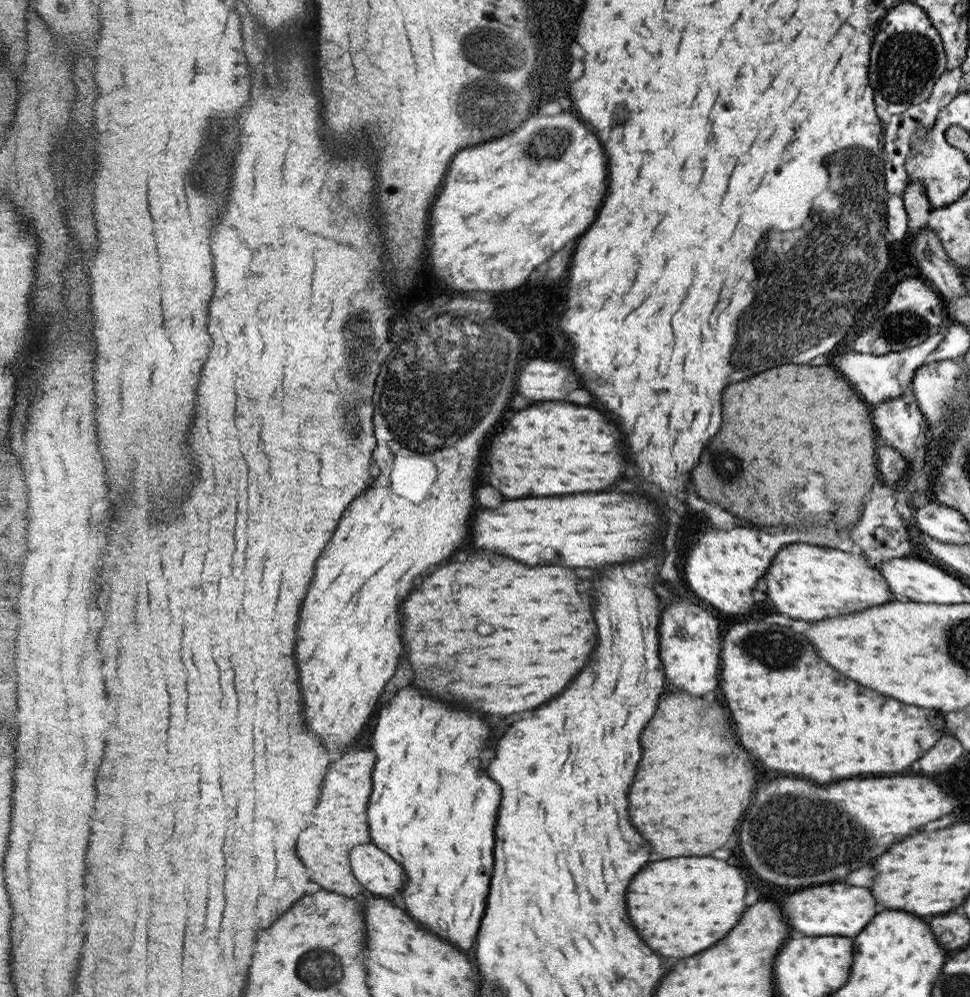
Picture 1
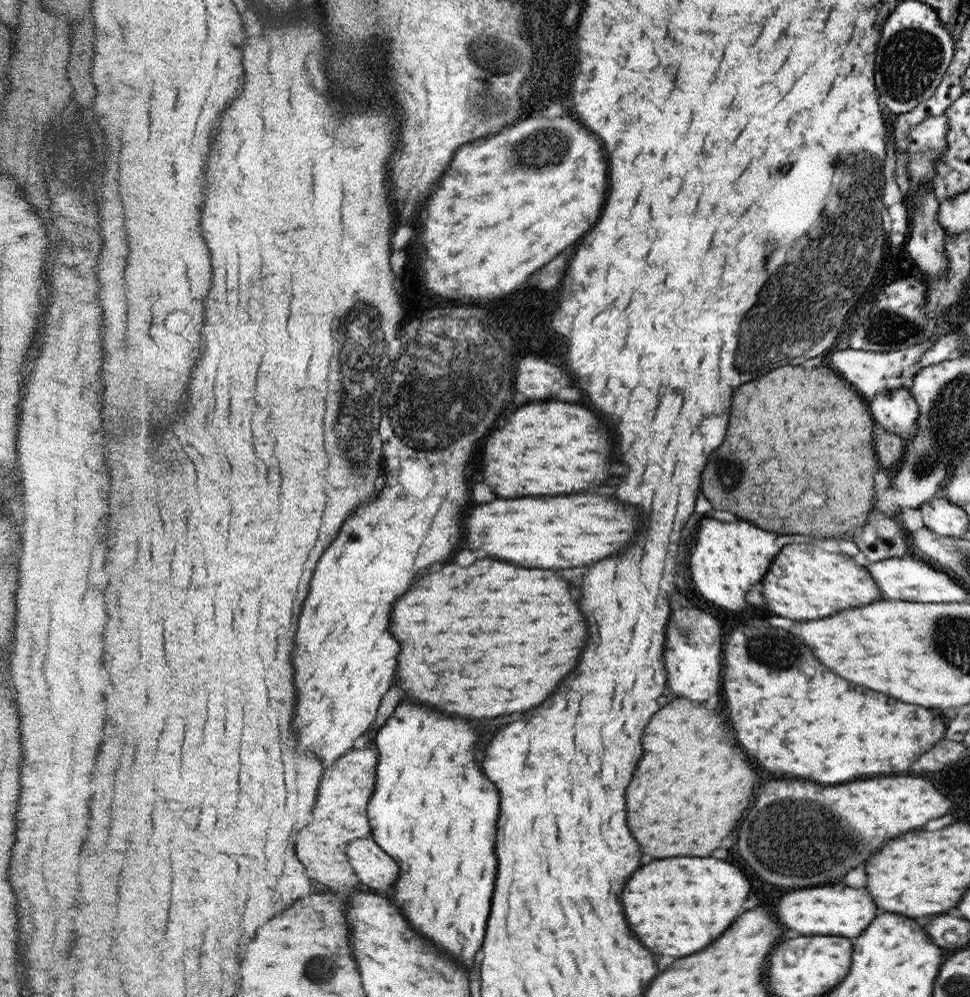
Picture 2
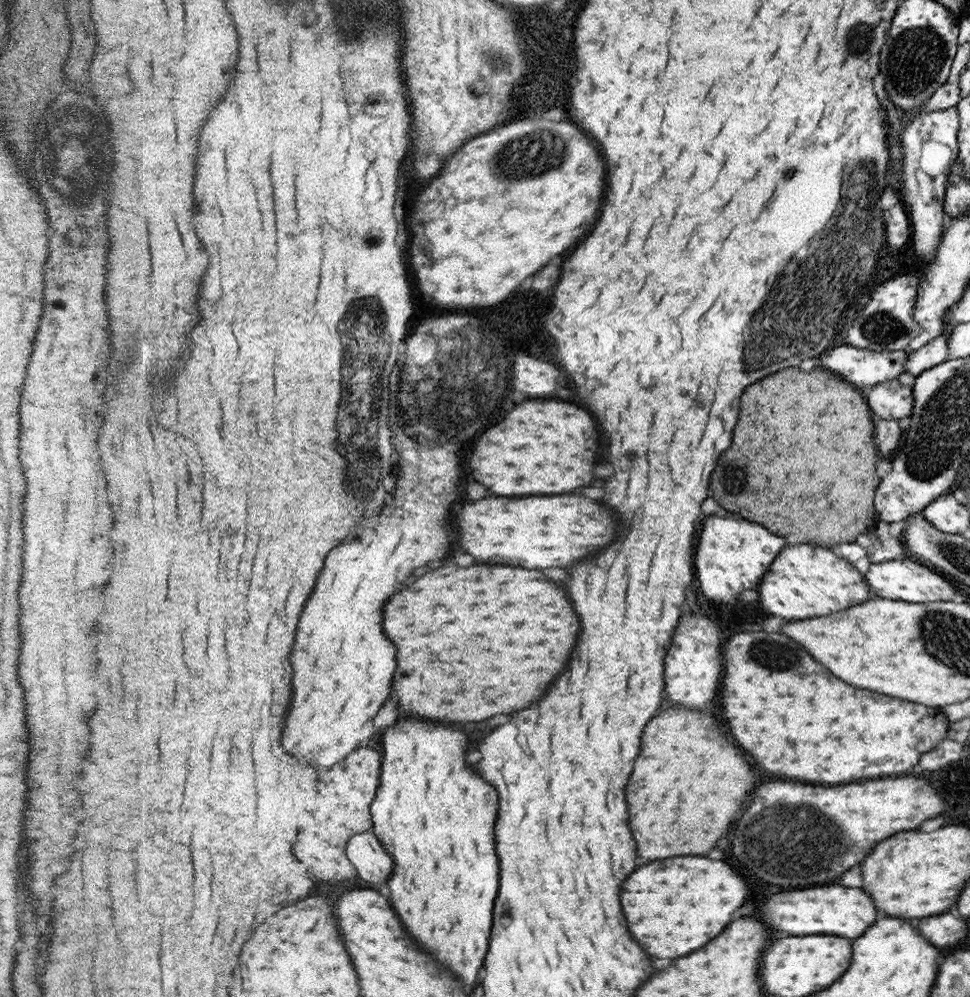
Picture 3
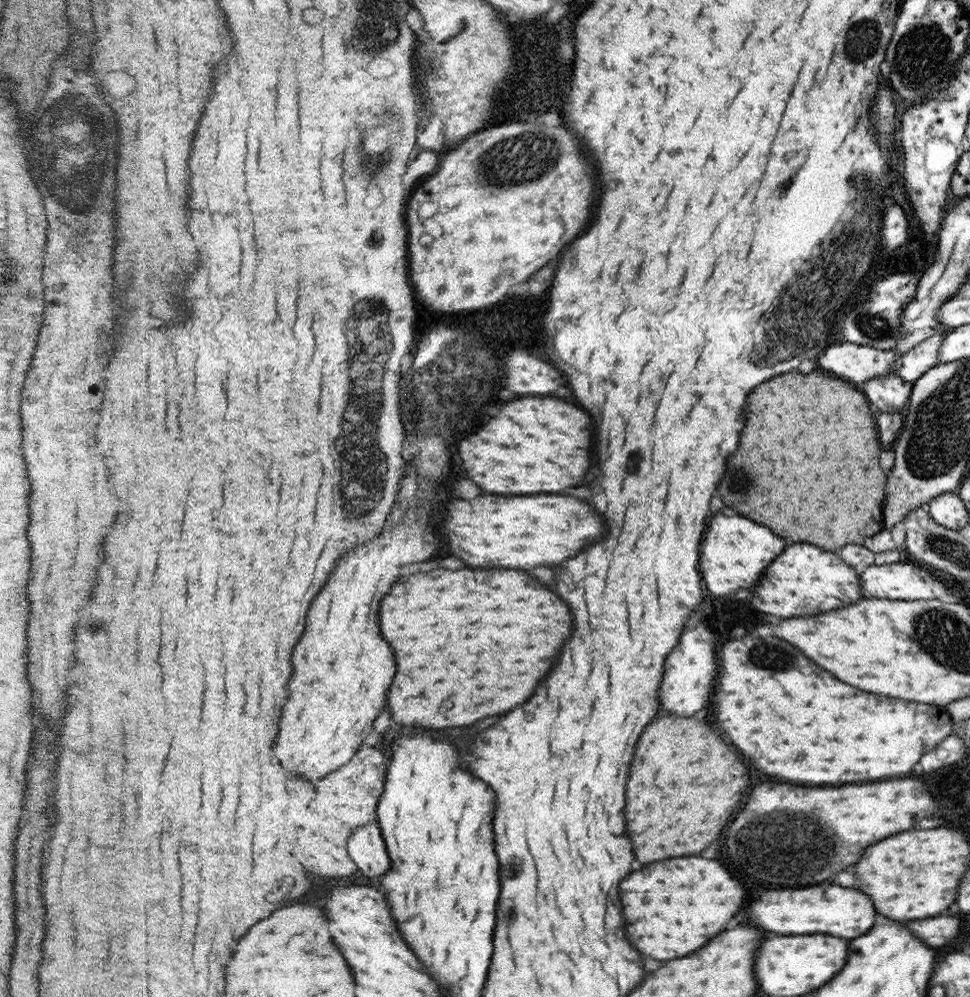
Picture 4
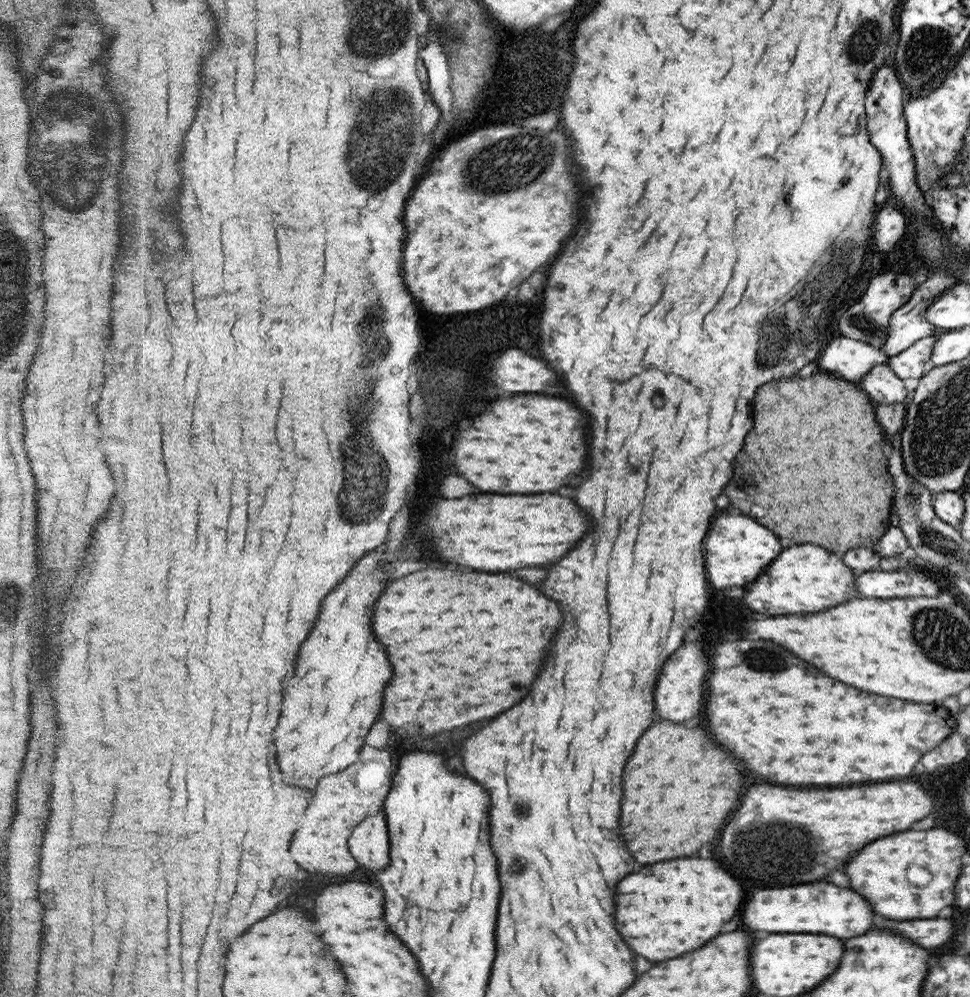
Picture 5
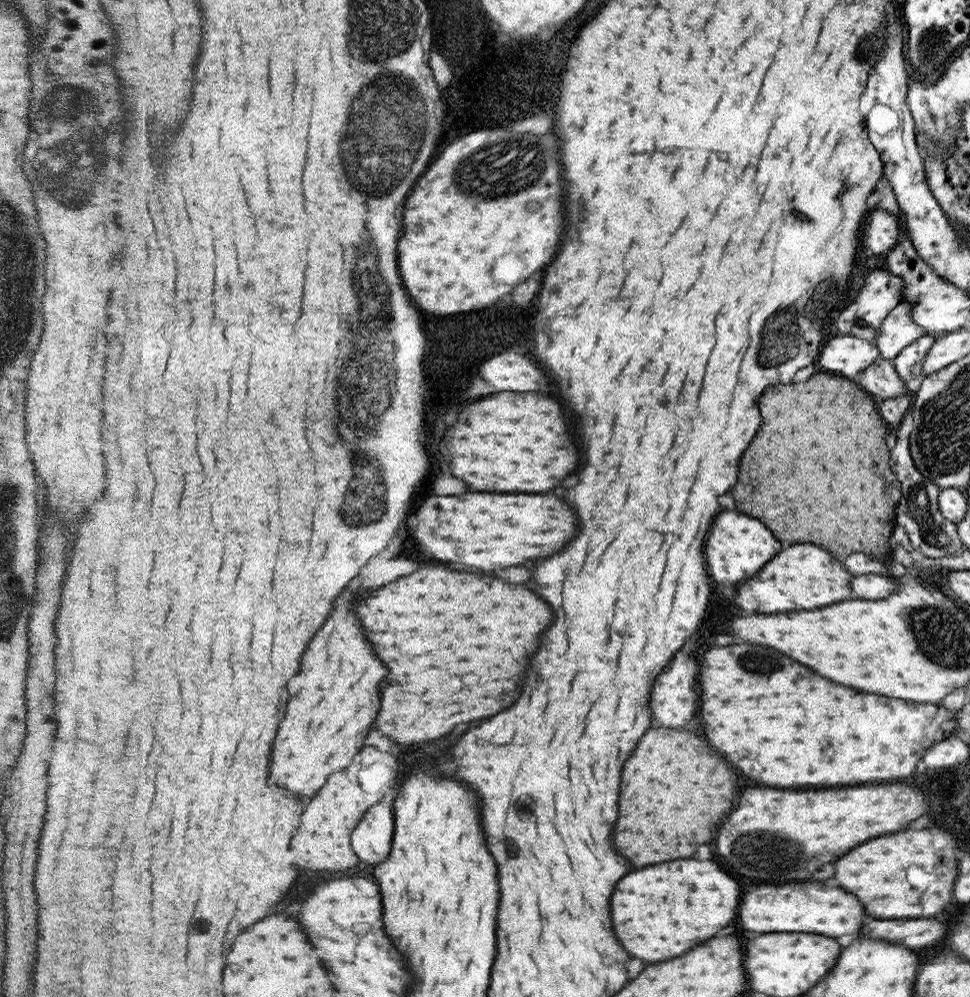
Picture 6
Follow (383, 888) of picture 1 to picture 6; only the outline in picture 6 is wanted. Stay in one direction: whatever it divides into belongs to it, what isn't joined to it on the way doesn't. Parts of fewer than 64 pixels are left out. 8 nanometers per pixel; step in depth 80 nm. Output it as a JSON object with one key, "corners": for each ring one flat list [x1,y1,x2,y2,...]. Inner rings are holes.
{"corners":[[393,794,388,795,386,802,374,806,370,814,366,814,366,822,358,826,354,832,354,850,368,864,386,862,388,852,392,848,394,834]]}

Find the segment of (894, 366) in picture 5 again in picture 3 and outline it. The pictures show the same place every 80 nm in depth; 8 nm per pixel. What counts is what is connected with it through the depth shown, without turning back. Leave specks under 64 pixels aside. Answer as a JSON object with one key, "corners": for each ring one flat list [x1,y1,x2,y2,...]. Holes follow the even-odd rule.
{"corners":[[941,334,927,342,921,349,912,351,905,362,905,372,917,377,928,368,945,361,948,356,948,336]]}

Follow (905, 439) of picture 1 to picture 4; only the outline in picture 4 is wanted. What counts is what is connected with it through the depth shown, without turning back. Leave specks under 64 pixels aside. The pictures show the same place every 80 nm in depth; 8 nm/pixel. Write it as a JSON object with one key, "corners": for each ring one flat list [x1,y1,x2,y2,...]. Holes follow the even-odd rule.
{"corners":[[895,373,879,376,866,382,864,394,874,402,880,412,904,413,912,397,913,383,905,381]]}

